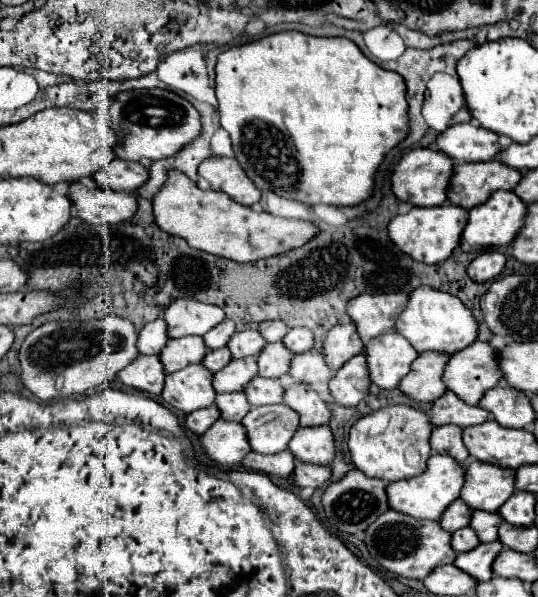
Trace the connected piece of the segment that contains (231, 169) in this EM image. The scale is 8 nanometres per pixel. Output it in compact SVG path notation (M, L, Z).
M219 156L205 158L199 164L199 176L207 180L209 188L229 194L235 202L243 206L253 206L259 202L261 192L247 178L247 174L243 172L243 168L237 164L235 158L219 158Z

